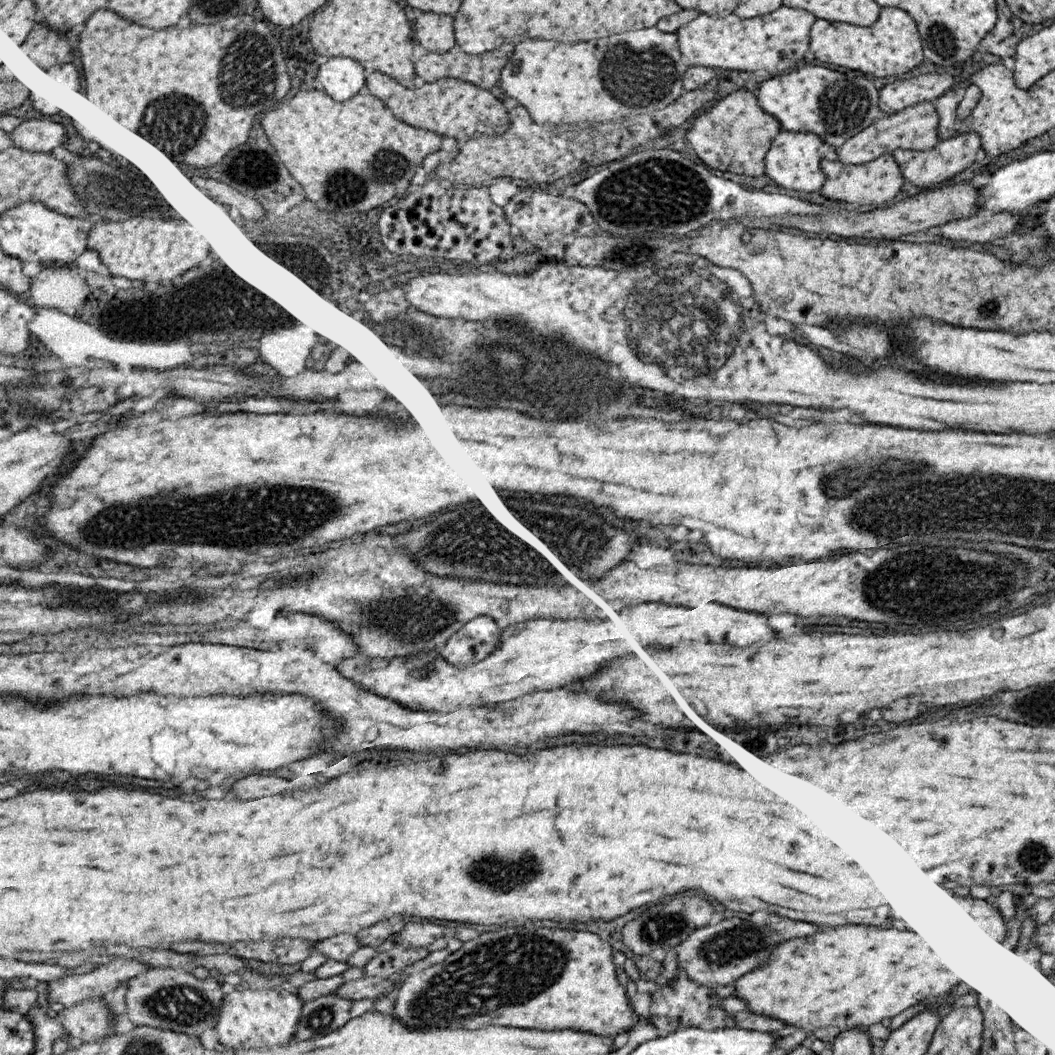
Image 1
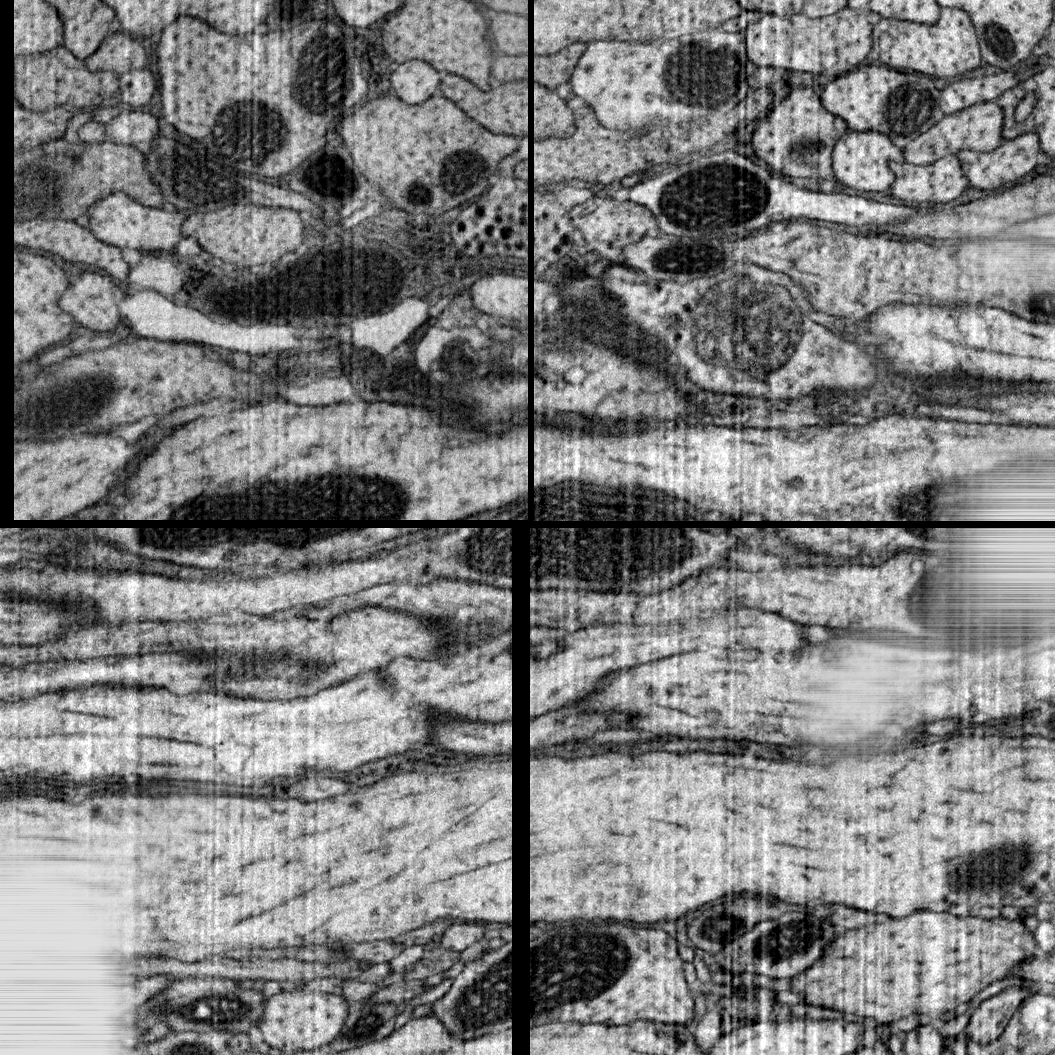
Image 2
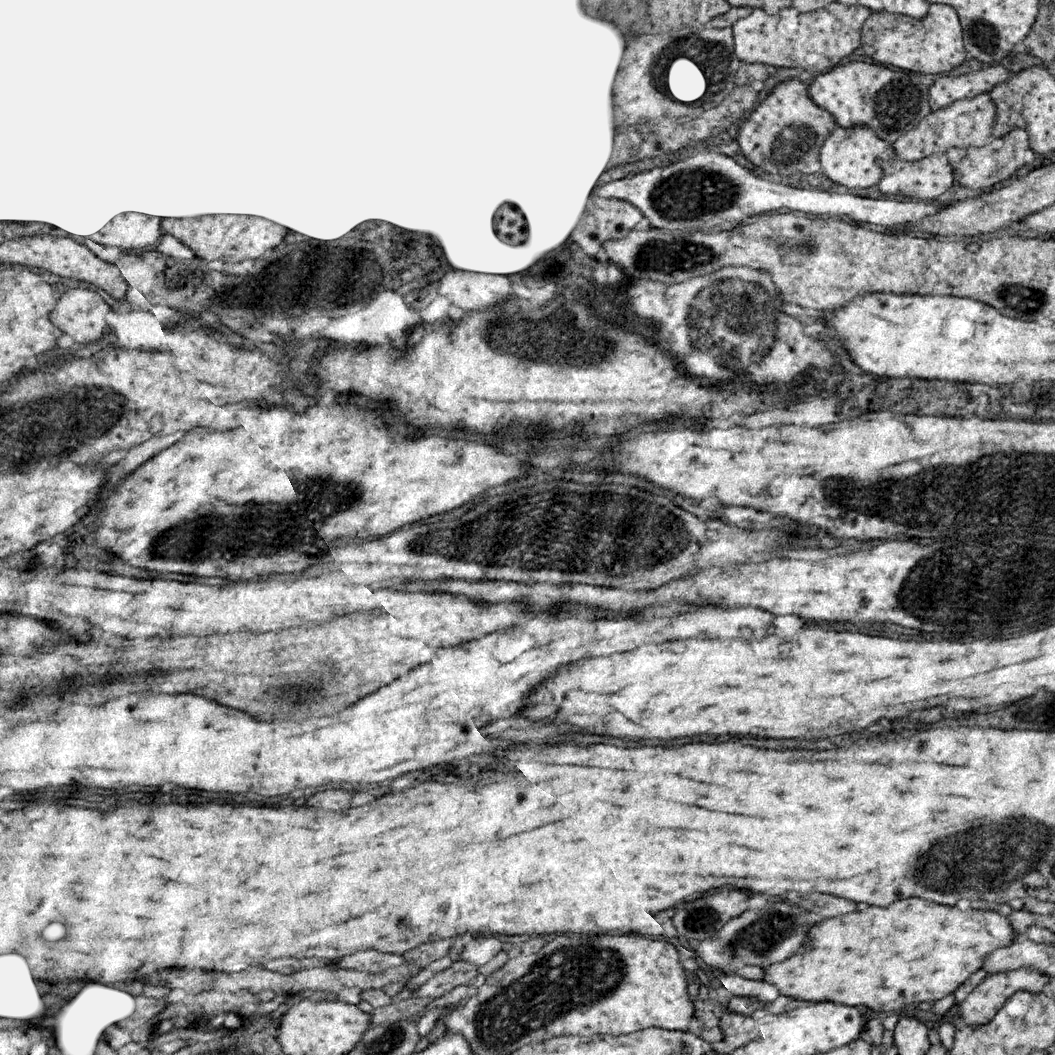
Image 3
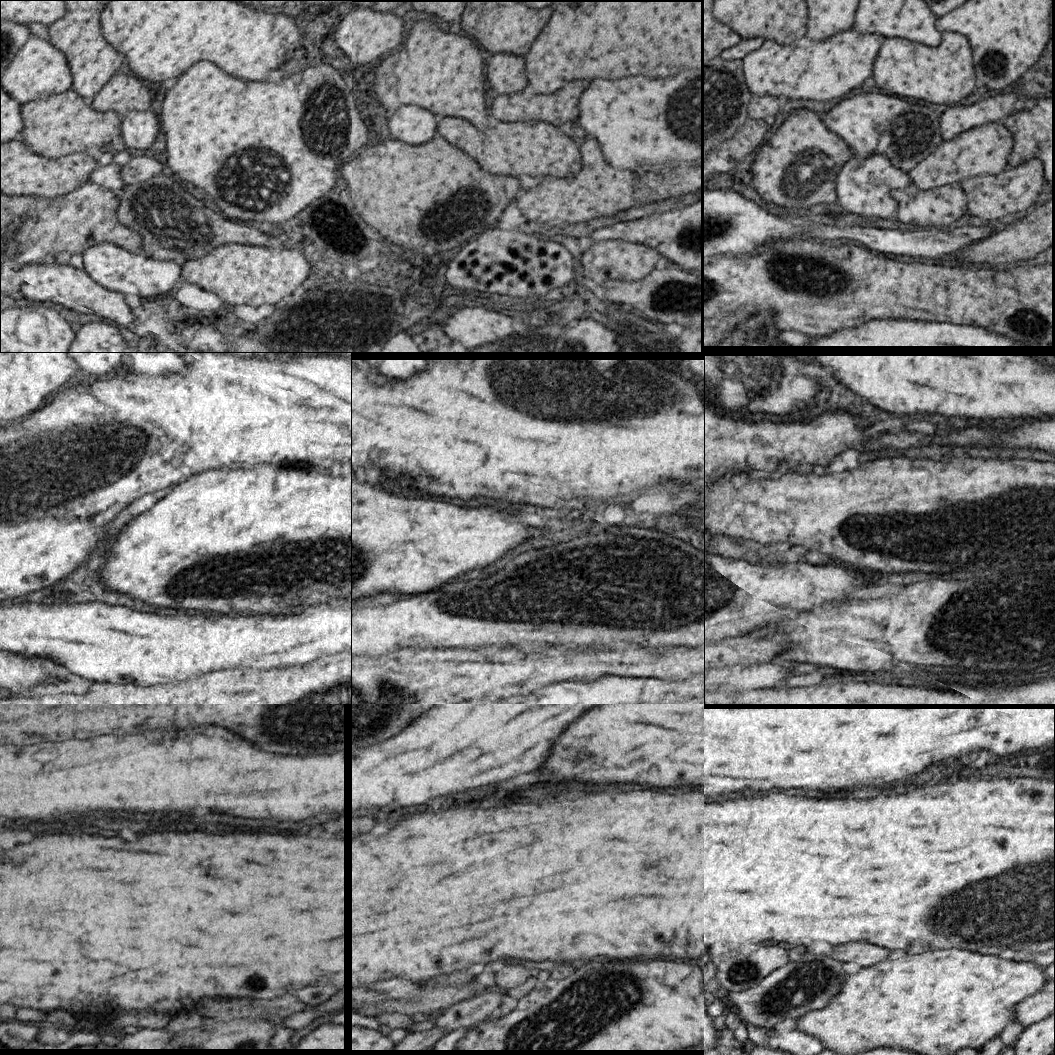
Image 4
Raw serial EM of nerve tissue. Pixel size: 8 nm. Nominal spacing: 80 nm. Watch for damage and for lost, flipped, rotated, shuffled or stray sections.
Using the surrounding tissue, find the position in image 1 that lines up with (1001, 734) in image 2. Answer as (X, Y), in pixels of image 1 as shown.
(960, 717)

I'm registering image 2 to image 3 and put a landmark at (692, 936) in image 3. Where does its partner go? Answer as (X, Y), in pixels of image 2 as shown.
(703, 946)

